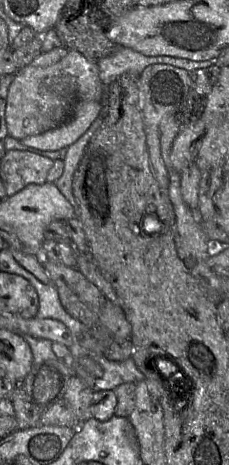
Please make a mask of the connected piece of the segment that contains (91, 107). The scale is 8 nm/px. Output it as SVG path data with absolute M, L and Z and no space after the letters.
M79 101L75 104L70 118L63 124L44 133L25 137L20 141L25 146L44 151L68 148L89 129L100 113L101 103L99 101Z

